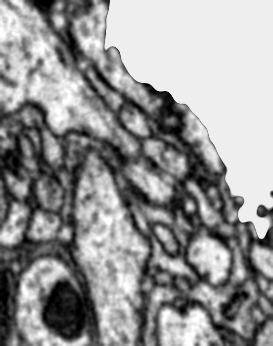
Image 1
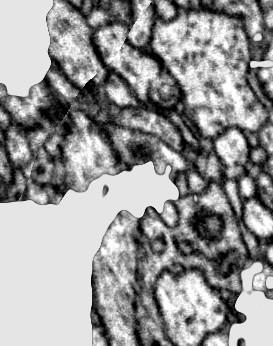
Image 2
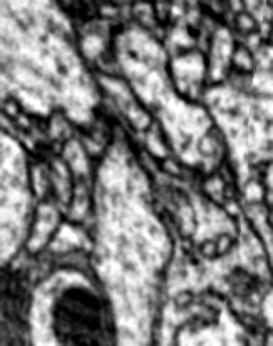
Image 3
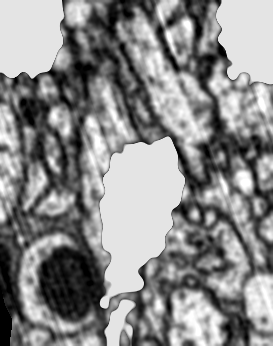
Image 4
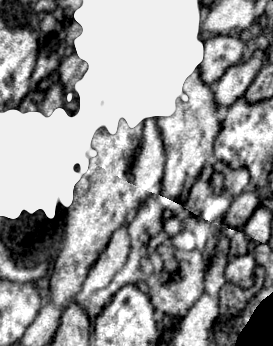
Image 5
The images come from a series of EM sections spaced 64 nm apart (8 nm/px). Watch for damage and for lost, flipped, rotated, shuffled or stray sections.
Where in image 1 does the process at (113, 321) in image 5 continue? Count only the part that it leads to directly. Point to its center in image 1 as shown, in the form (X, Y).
(191, 344)

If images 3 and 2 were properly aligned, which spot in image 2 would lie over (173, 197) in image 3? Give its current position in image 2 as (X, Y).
(138, 146)

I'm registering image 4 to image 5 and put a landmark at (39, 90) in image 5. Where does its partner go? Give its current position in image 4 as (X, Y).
(36, 151)

